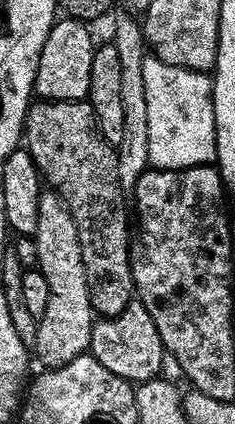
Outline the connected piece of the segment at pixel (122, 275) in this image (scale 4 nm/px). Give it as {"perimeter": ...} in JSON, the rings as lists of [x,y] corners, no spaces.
{"perimeter":[[[88,100],[34,101],[25,113],[23,142],[44,185],[57,191],[75,220],[94,315],[114,318],[135,298],[131,246],[129,250],[131,218],[125,215],[127,198],[119,180],[116,149],[101,135]]]}

